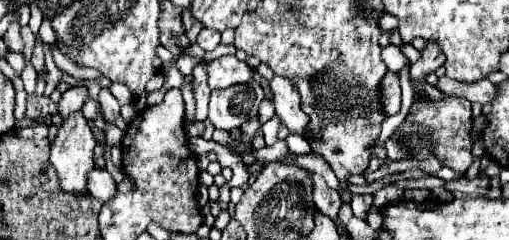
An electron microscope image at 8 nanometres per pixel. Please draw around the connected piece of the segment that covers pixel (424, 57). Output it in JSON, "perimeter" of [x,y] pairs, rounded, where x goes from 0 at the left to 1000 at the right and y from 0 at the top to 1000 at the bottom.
{"perimeter":[[[837,171],[837,196],[825,213],[825,246],[809,263],[806,279],[806,321],[833,338],[833,321],[845,296],[857,296],[861,279],[872,271],[872,213],[857,171]]]}

